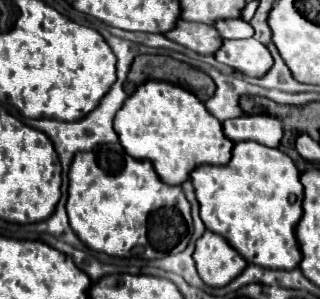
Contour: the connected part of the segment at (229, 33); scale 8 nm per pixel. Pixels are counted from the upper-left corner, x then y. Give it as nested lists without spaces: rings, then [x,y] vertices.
[[[240,18],[236,20],[216,20],[214,28],[220,32],[222,38],[232,40],[232,38],[250,38],[254,34],[252,26]]]

